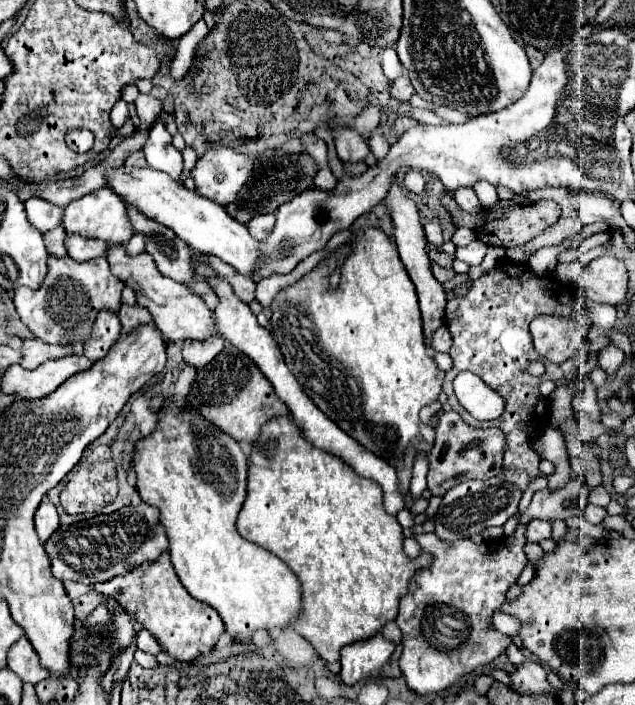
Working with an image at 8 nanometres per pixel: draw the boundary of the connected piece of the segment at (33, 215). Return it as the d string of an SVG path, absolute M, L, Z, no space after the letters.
M29 198L25 202L25 212L27 212L27 218L29 222L41 232L45 234L47 230L55 228L57 224L61 224L61 214L63 214L63 208L59 206L53 206L41 198Z

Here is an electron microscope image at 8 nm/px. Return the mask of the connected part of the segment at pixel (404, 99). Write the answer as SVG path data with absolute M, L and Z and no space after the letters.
M401 76L399 80L395 80L393 90L391 90L391 96L393 96L397 102L401 102L401 104L409 104L413 92L415 92L415 90L413 90L409 78L407 78L407 76Z

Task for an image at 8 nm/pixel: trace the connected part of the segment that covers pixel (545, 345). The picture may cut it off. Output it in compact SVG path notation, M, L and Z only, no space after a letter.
M539 316L531 322L531 334L535 350L555 364L569 360L583 342L579 322L563 322L563 316Z

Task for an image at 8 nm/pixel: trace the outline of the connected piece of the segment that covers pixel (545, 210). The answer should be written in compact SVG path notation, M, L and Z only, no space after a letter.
M503 200L501 206L507 208L503 218L487 218L475 230L477 238L483 240L487 246L521 246L541 234L545 228L553 226L561 216L561 208L553 200L539 200L527 206L509 204Z

